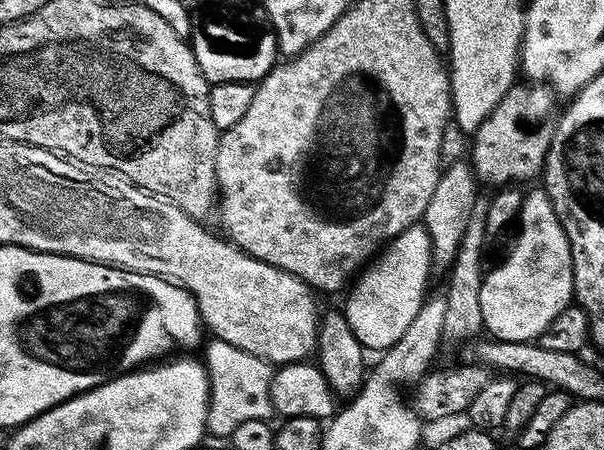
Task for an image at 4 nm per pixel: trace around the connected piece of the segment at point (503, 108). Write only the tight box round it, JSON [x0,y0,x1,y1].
[468,82,558,188]

